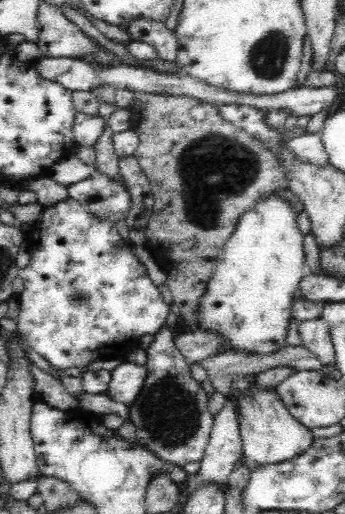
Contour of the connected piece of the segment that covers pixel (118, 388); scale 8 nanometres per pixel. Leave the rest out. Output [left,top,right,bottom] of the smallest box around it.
[106,360,146,405]

